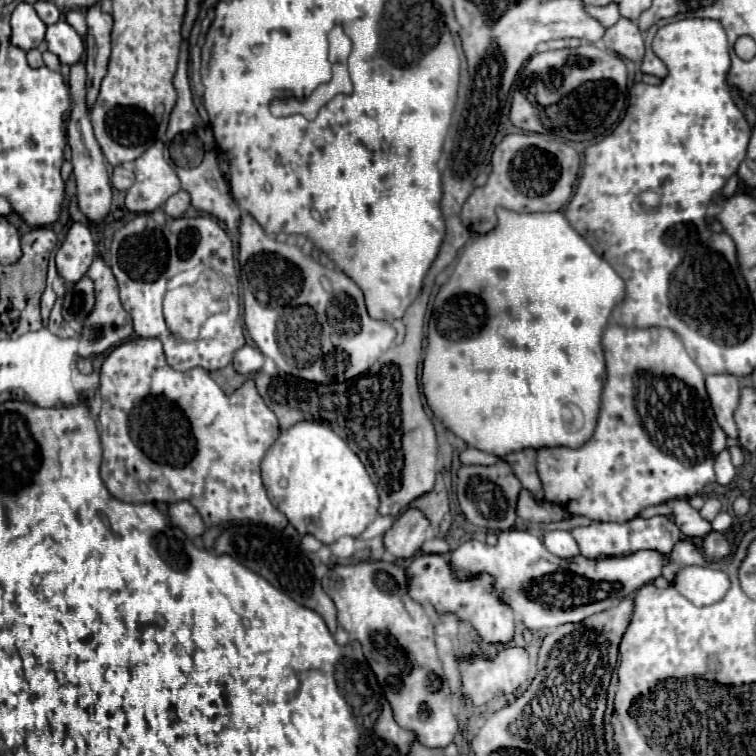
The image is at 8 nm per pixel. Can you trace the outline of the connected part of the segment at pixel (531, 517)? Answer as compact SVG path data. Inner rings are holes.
M523 489L519 495L517 515L531 523L555 523L569 517L569 513L563 507L555 503L547 503L547 501L537 501L533 493L527 489Z

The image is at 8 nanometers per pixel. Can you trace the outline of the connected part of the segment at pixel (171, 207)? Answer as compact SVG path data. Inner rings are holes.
M179 191L165 203L165 213L169 217L181 217L189 209L189 205L191 205L191 197L187 195L187 191Z

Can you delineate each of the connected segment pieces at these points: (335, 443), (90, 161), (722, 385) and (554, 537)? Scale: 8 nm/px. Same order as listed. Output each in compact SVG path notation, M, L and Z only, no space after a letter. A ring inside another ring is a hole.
M301 421L289 429L283 429L279 439L267 451L261 463L261 473L263 473L263 483L269 493L269 499L289 519L289 523L301 535L309 533L325 545L337 541L343 535L359 537L367 529L367 525L377 517L379 493L367 469L363 467L361 459L351 451L351 447L347 447L347 443L337 433L333 433L329 427L321 423Z
M75 63L71 67L71 97L75 101L73 113L71 113L71 121L69 121L69 145L73 151L73 175L77 181L77 201L79 201L79 209L81 213L93 221L95 225L103 223L103 219L109 213L111 207L111 183L109 183L109 175L107 175L107 161L103 157L103 151L97 143L97 139L93 137L93 127L87 115L87 107L85 107L85 65L83 63Z
M709 375L707 377L707 393L711 399L711 407L715 411L717 423L725 431L727 437L737 439L739 431L733 419L733 413L739 405L741 385L733 375Z
M555 529L555 531L549 531L543 539L545 547L557 555L557 557L563 557L563 559L569 559L569 557L575 557L579 555L579 547L573 539L573 535L569 531L561 531L561 529Z

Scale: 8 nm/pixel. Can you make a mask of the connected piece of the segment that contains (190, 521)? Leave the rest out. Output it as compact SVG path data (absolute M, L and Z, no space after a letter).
M187 501L171 503L169 505L169 519L171 519L171 523L175 523L175 527L179 527L187 537L193 537L193 539L199 537L205 529L201 515Z

